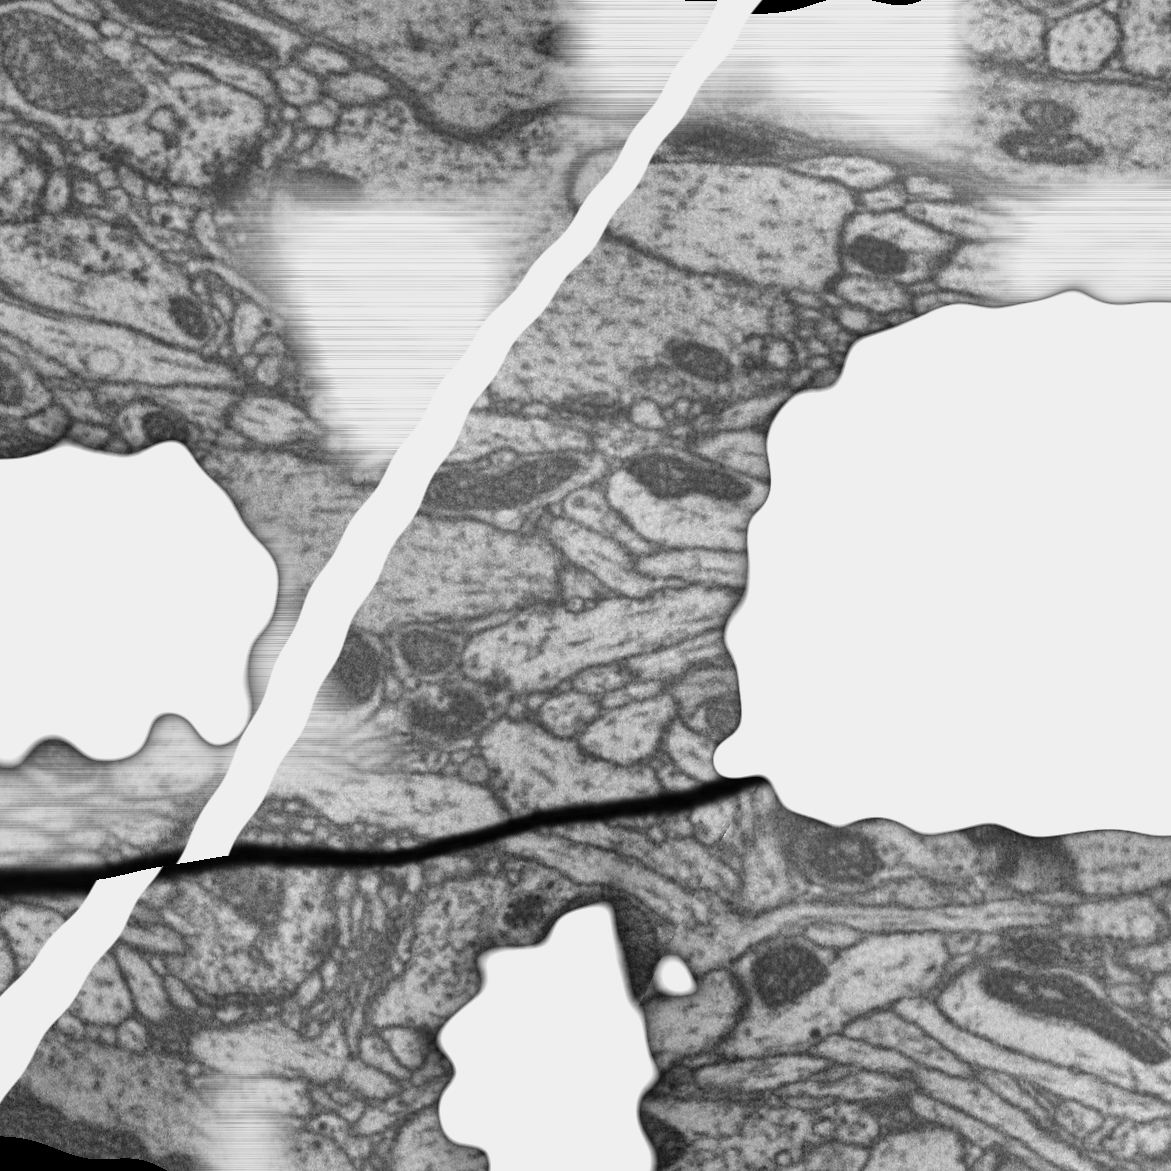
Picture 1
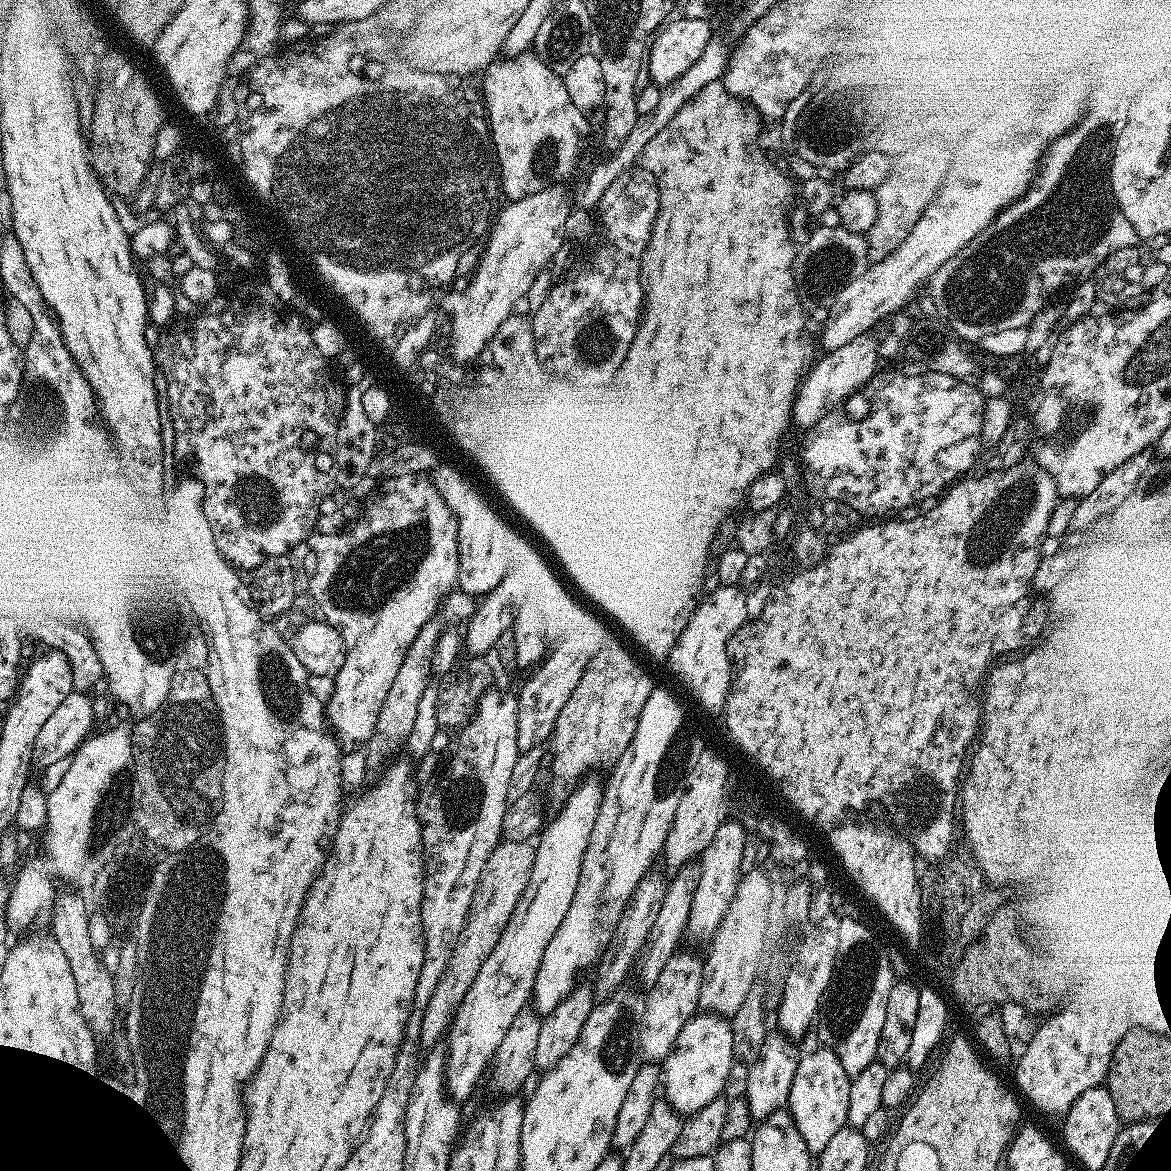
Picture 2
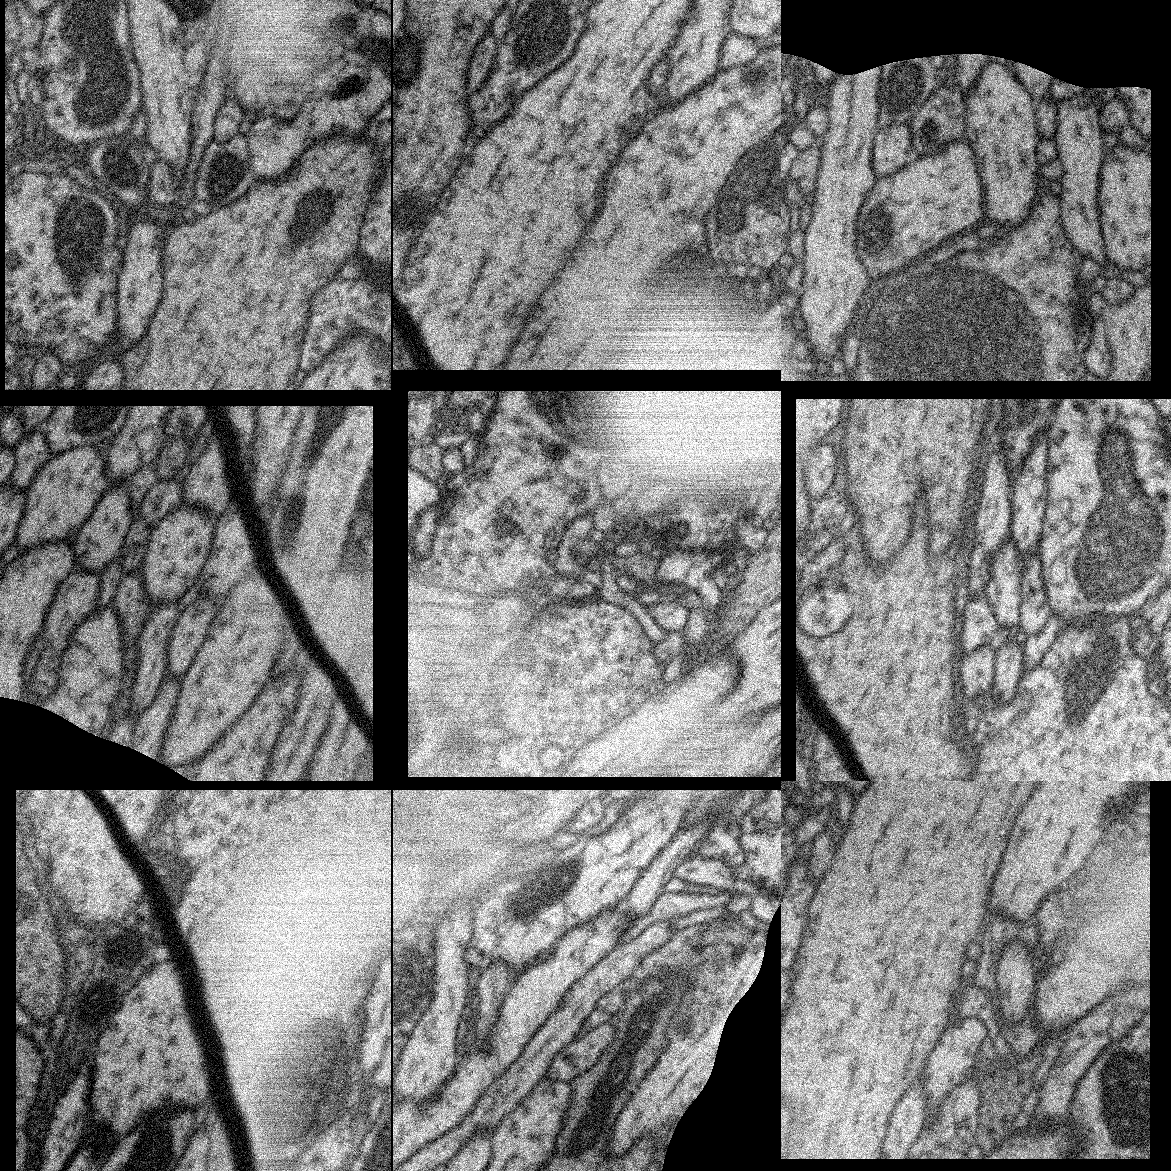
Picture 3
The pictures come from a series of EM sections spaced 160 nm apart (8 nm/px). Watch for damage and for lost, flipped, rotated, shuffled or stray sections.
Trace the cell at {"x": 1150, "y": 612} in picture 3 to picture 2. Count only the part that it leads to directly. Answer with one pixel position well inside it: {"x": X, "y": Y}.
{"x": 997, "y": 418}

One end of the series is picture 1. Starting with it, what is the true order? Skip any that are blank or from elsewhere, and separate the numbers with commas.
1, 2, 3

